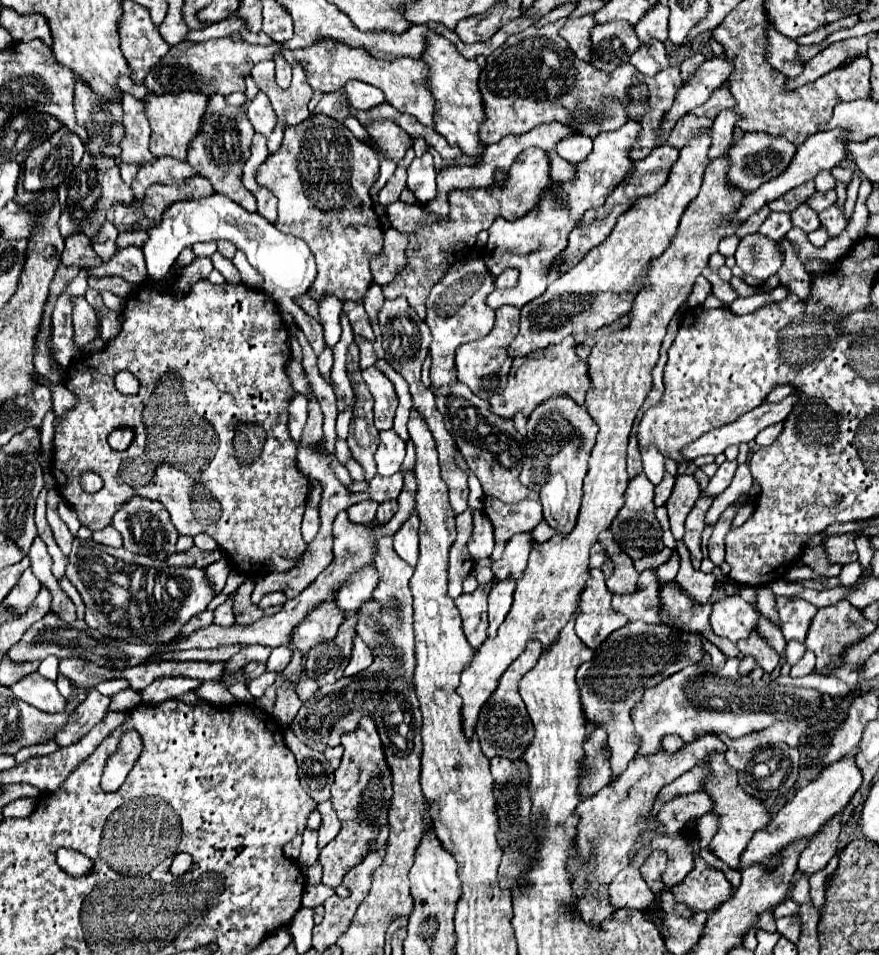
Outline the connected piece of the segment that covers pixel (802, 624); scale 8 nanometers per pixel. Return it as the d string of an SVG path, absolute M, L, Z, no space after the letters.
M777 598L777 610L781 616L781 632L785 640L799 640L803 642L807 636L807 628L811 622L811 616L817 612L813 604L801 598Z

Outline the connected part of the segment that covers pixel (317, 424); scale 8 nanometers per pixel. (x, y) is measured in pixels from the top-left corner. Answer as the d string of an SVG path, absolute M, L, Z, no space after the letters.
M311 388L307 392L307 400L309 400L309 418L307 418L307 424L303 428L303 436L301 436L299 444L317 446L317 443L323 439L323 415Z

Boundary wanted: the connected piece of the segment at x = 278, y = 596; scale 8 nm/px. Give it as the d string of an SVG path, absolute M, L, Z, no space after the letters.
M271 592L264 596L259 602L259 608L262 610L271 606L283 606L285 604L285 594L283 592Z

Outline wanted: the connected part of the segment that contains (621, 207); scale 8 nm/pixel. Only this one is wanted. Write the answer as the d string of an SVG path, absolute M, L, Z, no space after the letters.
M617 204L607 218L593 220L591 224L575 228L569 234L569 246L561 252L559 260L563 260L563 264L577 264L591 248L595 248L597 244L601 244L609 236L617 218L631 208L633 208L633 204Z

